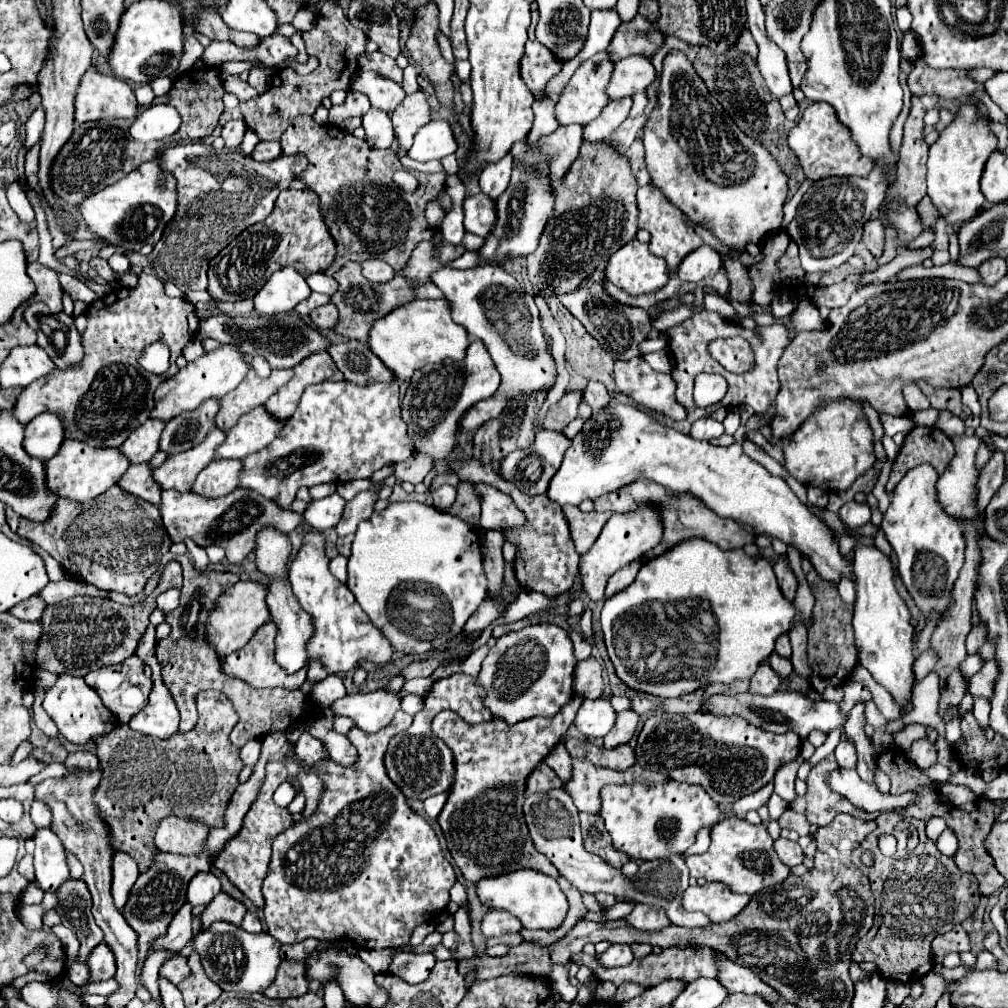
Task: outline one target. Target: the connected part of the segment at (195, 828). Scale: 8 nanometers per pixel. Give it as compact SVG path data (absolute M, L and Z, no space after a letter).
M167 818L159 824L155 842L157 848L163 848L163 852L173 852L173 854L195 854L203 840L207 838L209 826L203 824L193 824L191 820L181 820L181 818Z

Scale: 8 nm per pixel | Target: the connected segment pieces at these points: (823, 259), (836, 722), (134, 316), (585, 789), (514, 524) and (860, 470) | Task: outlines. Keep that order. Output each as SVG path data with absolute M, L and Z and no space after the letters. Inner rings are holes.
M873 168L869 176L847 176L847 178L823 178L803 194L795 218L787 226L787 234L799 246L801 266L807 274L831 272L845 264L863 234L863 224L879 210L887 186L883 184L883 172Z
M739 692L739 694L715 694L709 696L703 702L701 708L703 714L713 714L713 716L741 716L749 724L755 724L757 728L763 728L767 732L783 734L783 732L797 732L801 738L807 738L807 734L813 728L819 728L821 732L831 732L833 728L841 726L845 720L839 714L839 704L837 702L827 702L827 700L807 700L803 694L791 694L791 692L775 692L771 696L755 696L751 692Z
M139 274L139 284L135 288L115 288L105 298L89 304L87 318L89 324L81 334L85 350L83 364L79 364L79 368L55 368L51 376L43 378L43 384L41 380L29 384L15 404L15 418L19 418L21 424L27 424L39 412L51 410L61 418L65 438L83 440L99 448L113 448L121 446L131 430L151 418L151 408L155 408L155 388L179 370L175 360L183 346L193 340L191 322L195 324L197 316L191 302L169 298L157 276ZM157 340L165 342L171 350L171 368L161 376L135 366L139 352Z
M573 760L573 778L565 784L565 790L571 794L579 812L599 814L599 792L607 784L635 784L635 782L667 782L665 776L639 768L639 764L627 770L609 770L597 768L587 760Z
M479 484L483 528L523 528L523 512L515 508L511 496L489 484Z
M837 400L809 416L785 442L785 468L803 486L817 486L827 492L847 490L861 474L865 474L875 464L873 442L873 430L863 408L851 400Z

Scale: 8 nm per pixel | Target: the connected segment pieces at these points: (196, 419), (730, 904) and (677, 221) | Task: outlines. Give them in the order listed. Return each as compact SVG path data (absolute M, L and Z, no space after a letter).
M213 398L205 400L199 408L195 408L195 412L183 412L183 416L169 420L161 436L161 450L177 454L197 446L207 436L207 432L215 428L217 412L219 412L219 398Z
M707 882L703 886L689 886L683 892L683 908L699 910L711 922L727 922L735 918L751 900L747 894L735 894L721 882Z
M653 184L641 186L637 190L637 208L639 208L639 228L645 228L651 234L651 242L649 242L651 252L655 256L665 258L671 272L677 270L677 266L689 252L693 252L703 244L695 228L689 226L689 222L685 220L685 214L679 212L679 208L675 208L671 202L667 202L667 198Z

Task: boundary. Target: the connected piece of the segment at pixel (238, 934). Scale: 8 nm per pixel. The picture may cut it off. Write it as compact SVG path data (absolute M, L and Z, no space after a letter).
M215 922L211 928L201 928L199 934L193 936L191 948L201 956L207 976L227 992L263 992L275 980L281 962L281 944L271 934L249 934L243 932L241 926L227 922Z

